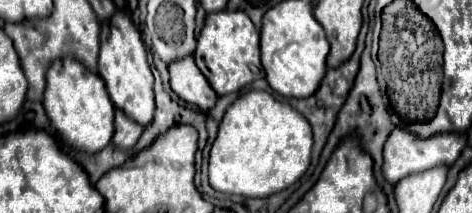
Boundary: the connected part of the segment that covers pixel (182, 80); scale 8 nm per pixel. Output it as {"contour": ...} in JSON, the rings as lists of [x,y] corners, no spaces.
{"contour":[[[187,56],[187,60],[177,60],[169,68],[169,82],[171,90],[183,98],[185,102],[195,104],[203,112],[215,106],[217,94],[207,84],[207,78],[199,72],[199,68],[193,62],[193,56]]]}

